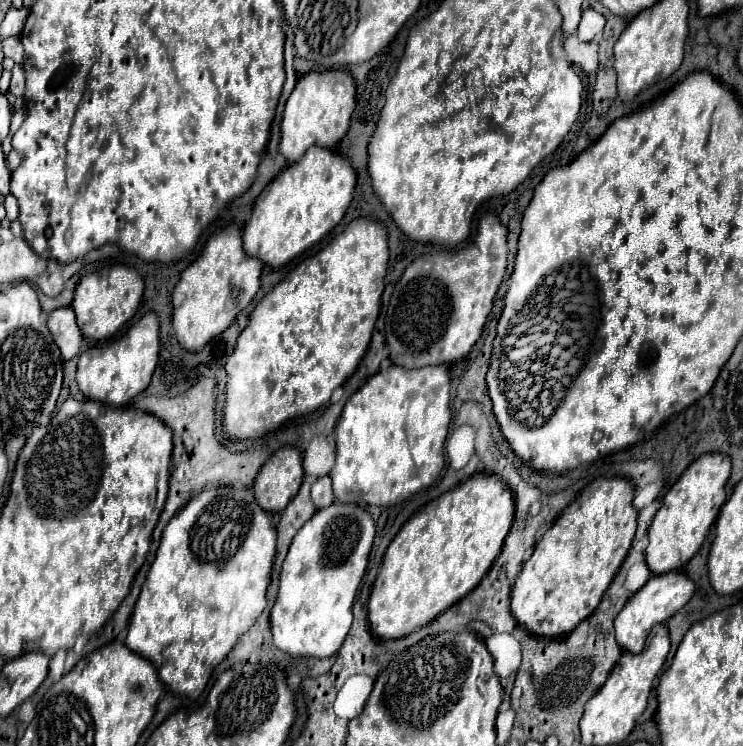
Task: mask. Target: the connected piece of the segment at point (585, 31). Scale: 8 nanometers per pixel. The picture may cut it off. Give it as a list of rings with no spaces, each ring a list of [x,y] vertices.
[[[585,9],[577,29],[579,41],[593,41],[597,35],[601,35],[603,25],[605,25],[605,17],[601,13],[597,13],[595,9]]]

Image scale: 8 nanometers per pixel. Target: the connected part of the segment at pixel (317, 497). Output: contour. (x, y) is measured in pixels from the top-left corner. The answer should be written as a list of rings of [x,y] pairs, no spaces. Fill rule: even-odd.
[[[321,477],[313,483],[311,487],[311,499],[313,499],[313,505],[317,509],[323,509],[323,507],[329,507],[333,503],[333,491],[331,491],[331,477]]]

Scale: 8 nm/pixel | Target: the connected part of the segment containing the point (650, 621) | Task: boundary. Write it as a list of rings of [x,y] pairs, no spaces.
[[[671,571],[665,575],[653,575],[623,607],[623,611],[615,619],[615,637],[617,643],[629,651],[629,653],[639,653],[643,649],[643,643],[651,631],[653,625],[665,623],[669,617],[673,617],[691,597],[693,597],[695,585],[693,581],[679,571]]]

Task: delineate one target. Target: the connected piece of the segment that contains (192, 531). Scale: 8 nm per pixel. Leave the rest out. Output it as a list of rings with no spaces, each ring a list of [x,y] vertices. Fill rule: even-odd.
[[[209,487],[191,499],[165,527],[157,557],[147,573],[131,617],[127,647],[151,661],[161,683],[175,695],[197,699],[213,669],[227,657],[239,637],[267,605],[267,585],[275,557],[275,527],[247,487]]]

